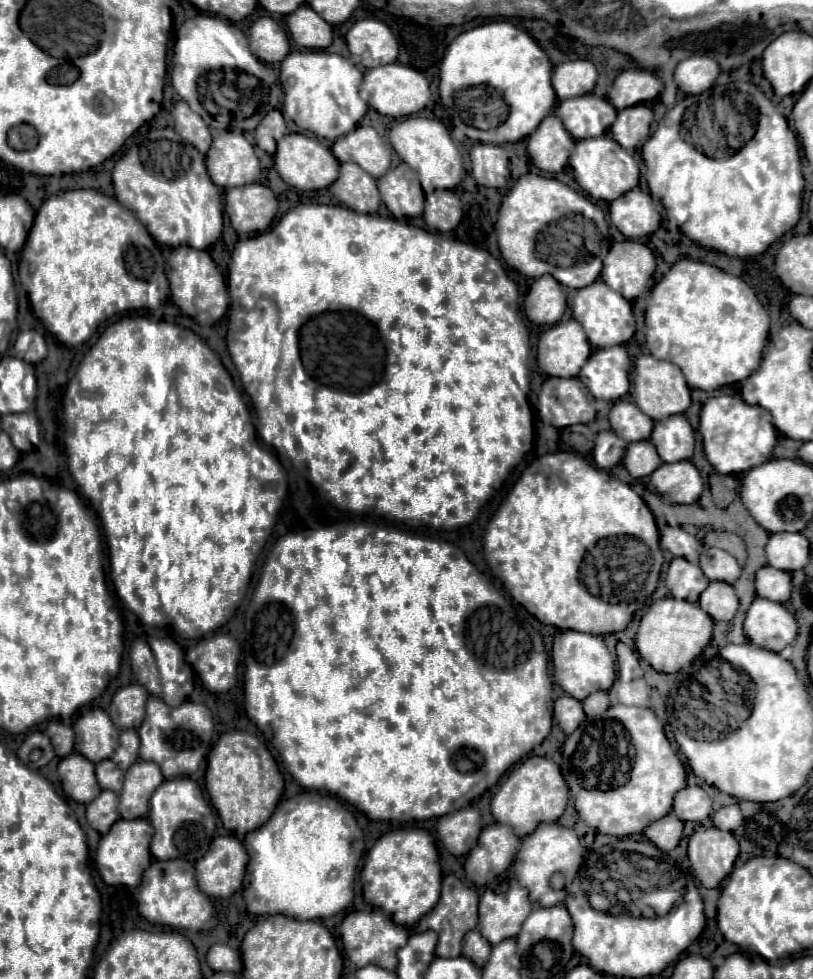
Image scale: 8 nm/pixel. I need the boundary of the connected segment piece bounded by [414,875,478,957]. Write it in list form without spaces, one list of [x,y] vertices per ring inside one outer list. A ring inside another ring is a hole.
[[[446,875],[442,879],[442,893],[440,893],[440,901],[436,903],[436,907],[426,913],[414,931],[424,933],[424,931],[436,931],[438,933],[438,945],[436,945],[436,955],[438,957],[454,957],[460,955],[460,943],[466,931],[476,929],[478,925],[478,893],[470,887],[466,887],[456,875]]]

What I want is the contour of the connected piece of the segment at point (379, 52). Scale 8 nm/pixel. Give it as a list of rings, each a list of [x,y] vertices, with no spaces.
[[[362,19],[362,21],[356,21],[350,31],[346,33],[346,43],[348,43],[348,49],[352,55],[358,55],[360,57],[360,63],[364,67],[380,67],[382,63],[394,63],[396,57],[398,57],[398,41],[394,37],[394,33],[390,31],[390,27],[382,21],[376,21],[376,19]]]

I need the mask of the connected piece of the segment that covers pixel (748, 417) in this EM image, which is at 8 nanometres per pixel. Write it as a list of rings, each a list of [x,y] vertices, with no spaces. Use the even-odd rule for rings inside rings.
[[[738,395],[712,397],[700,411],[700,427],[704,439],[704,453],[718,473],[746,473],[750,467],[764,463],[772,457],[776,445],[776,427],[772,425],[770,413],[758,405],[744,403]]]

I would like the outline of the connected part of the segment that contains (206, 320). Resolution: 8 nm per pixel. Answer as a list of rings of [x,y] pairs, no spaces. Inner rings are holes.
[[[176,247],[166,261],[166,275],[172,289],[172,301],[200,325],[212,325],[224,317],[228,309],[228,293],[222,273],[206,251],[192,247]]]

